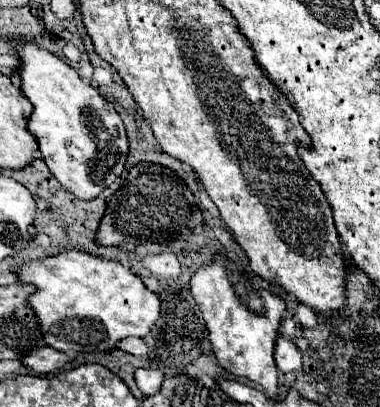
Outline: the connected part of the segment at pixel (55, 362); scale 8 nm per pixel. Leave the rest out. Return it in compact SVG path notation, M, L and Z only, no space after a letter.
M42 346L38 350L32 350L28 354L28 358L24 358L24 364L40 374L50 374L50 372L56 372L60 368L64 368L66 364L70 364L72 358L62 354L60 350L54 350L54 348L48 348L48 346Z

